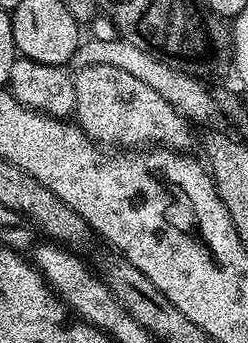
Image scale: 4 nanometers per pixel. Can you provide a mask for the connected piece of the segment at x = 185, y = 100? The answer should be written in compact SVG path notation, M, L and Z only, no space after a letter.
M91 37L85 38L72 54L70 63L76 69L90 65L114 65L114 69L122 69L125 73L138 77L138 81L146 81L146 85L150 85L154 93L162 93L162 98L170 101L176 112L193 124L208 123L218 115L218 104L213 94L210 91L208 93L197 76L181 71L179 67L166 65L166 61L154 57L154 53L146 53L146 49L138 49L138 45L130 45L130 41L125 39L118 37L114 41L98 41Z

